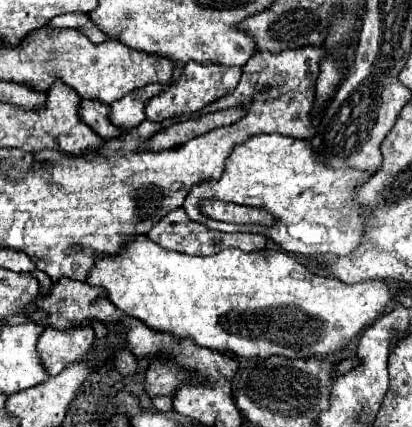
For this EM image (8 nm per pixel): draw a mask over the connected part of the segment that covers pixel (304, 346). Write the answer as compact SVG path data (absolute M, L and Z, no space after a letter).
M146 235L128 241L128 245L122 247L118 251L118 255L110 255L110 257L96 255L94 257L94 265L92 265L90 273L88 273L86 283L92 285L92 287L104 287L108 291L110 301L120 311L124 311L124 313L128 313L128 315L132 315L132 317L148 323L152 329L172 331L180 339L192 337L198 345L214 349L214 351L232 351L238 357L262 357L262 359L272 357L272 355L282 355L282 357L326 357L326 355L332 355L332 353L344 349L364 327L368 327L386 307L390 307L392 299L394 299L390 287L384 281L364 281L364 283L356 283L356 285L346 285L346 283L342 283L338 279L330 279L330 277L322 277L322 275L312 275L294 257L288 257L286 253L280 253L280 251L274 251L274 249L264 249L264 251L256 251L256 253L244 253L244 251L238 251L238 249L224 249L224 251L208 255L208 257L204 257L204 255L190 257L186 253L166 251L160 245L156 245L154 241L150 241Z

